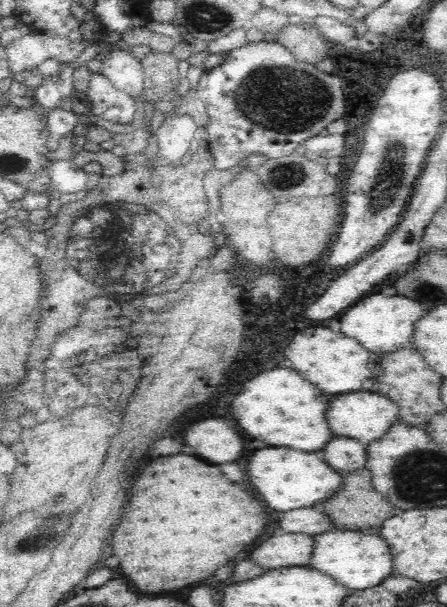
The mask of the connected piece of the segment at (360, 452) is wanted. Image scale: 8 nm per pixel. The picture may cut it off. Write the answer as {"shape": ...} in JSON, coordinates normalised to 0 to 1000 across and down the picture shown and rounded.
{"shape":[[[747,720],[725,735],[725,759],[761,779],[783,779],[819,766],[819,733],[801,723]]]}

